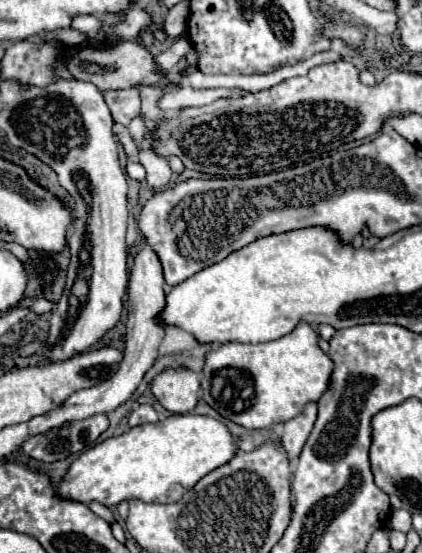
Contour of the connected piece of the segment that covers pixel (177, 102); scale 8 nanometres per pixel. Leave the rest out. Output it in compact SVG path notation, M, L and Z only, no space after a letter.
M180 85L176 89L170 89L162 101L160 107L170 113L170 117L174 117L178 111L186 109L186 107L202 107L208 105L220 97L234 97L234 95L242 95L246 93L244 89L210 89L210 91L200 91L200 89L192 89L188 85Z

